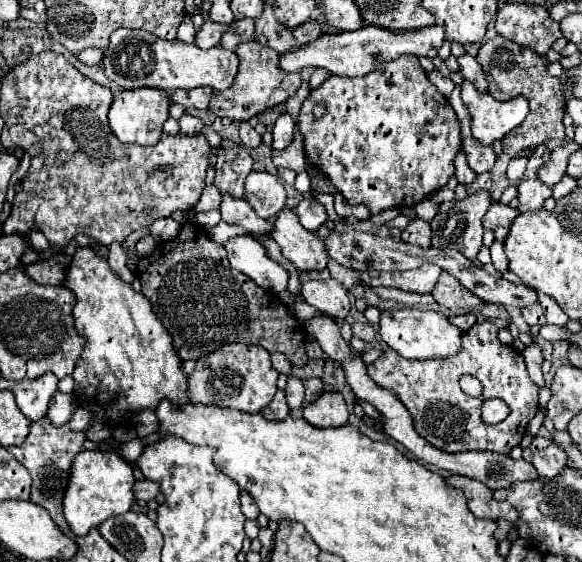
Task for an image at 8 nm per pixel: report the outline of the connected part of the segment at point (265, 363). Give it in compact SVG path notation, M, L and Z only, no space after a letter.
M225 345L197 361L193 375L189 377L189 399L195 403L213 403L245 413L259 413L271 403L277 391L277 375L269 351L261 345Z

